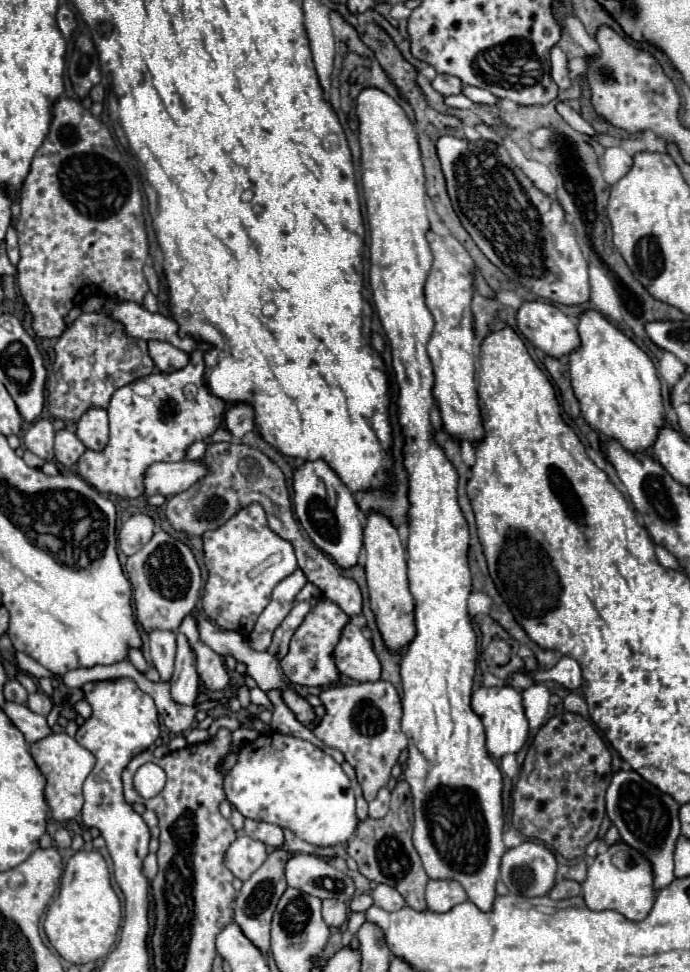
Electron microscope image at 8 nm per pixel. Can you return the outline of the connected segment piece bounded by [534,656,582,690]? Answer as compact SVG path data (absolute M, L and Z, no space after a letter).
M562 656L558 660L558 664L550 670L538 670L534 674L534 678L538 682L546 682L546 680L554 680L558 684L562 684L564 688L568 690L578 690L582 686L582 672L580 672L580 666L574 658L570 656Z

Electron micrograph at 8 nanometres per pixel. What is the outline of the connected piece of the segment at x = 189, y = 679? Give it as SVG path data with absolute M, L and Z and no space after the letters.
M176 634L178 652L176 652L176 670L170 680L170 694L172 700L178 704L192 706L198 696L198 674L194 666L194 652L188 646L184 634Z

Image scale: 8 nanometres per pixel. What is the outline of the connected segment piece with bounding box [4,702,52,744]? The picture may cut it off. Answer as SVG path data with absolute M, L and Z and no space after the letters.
M6 702L4 712L20 728L20 732L24 734L28 744L34 744L34 742L46 738L48 734L52 734L52 728L46 724L46 718L40 716L40 714L30 712L30 708L24 706L24 704Z

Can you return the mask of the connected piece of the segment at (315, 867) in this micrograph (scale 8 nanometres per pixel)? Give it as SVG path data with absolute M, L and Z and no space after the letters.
M292 856L284 866L284 876L290 888L298 888L320 900L336 898L350 902L356 890L344 872L316 856Z

